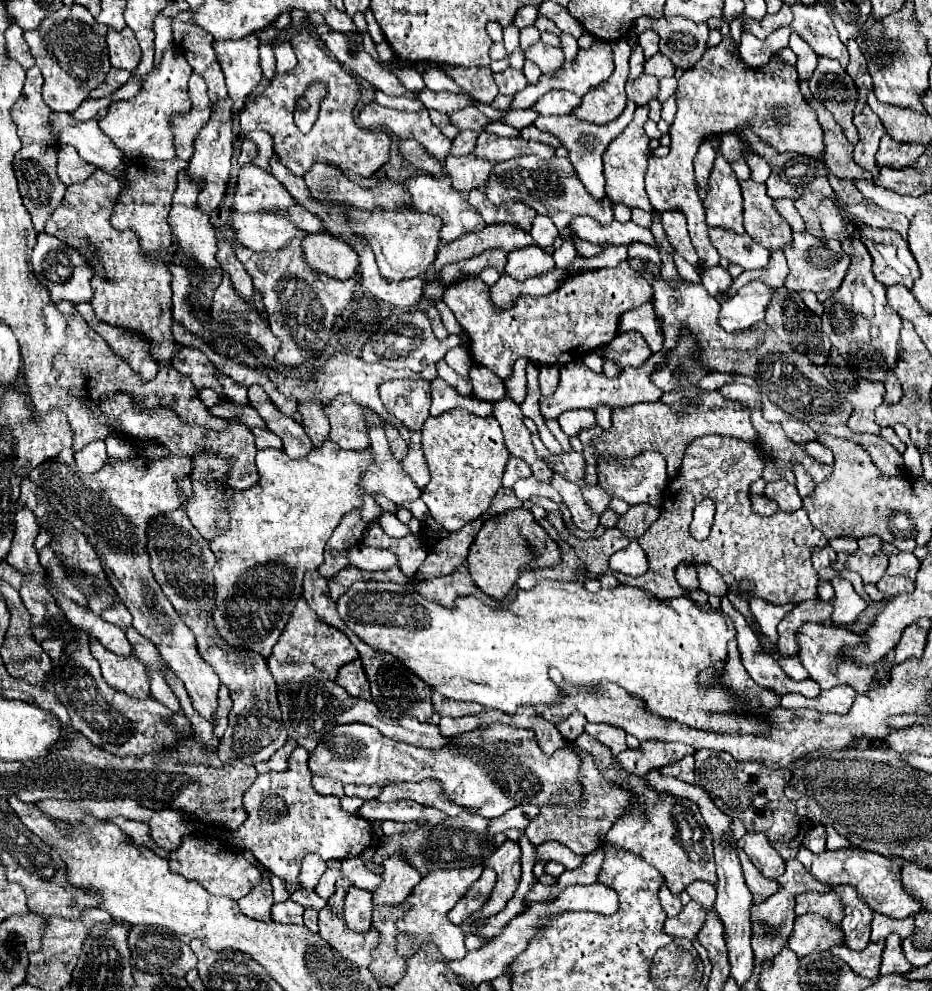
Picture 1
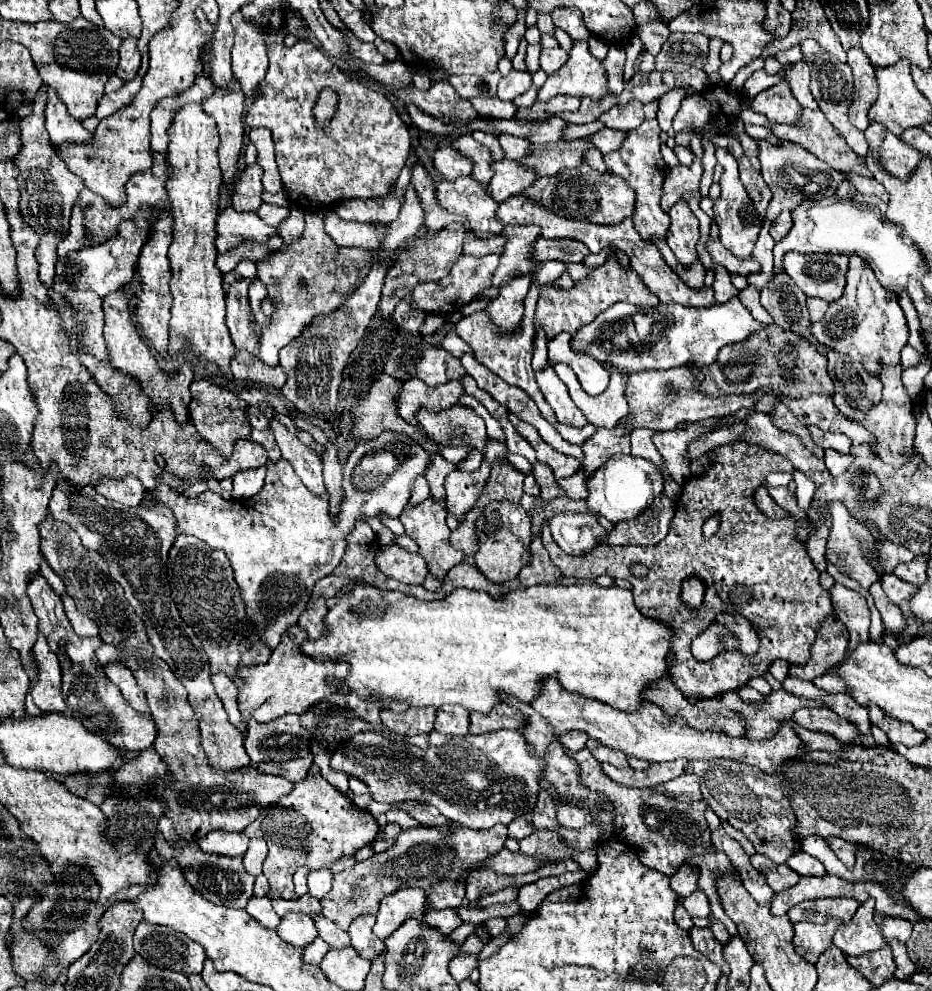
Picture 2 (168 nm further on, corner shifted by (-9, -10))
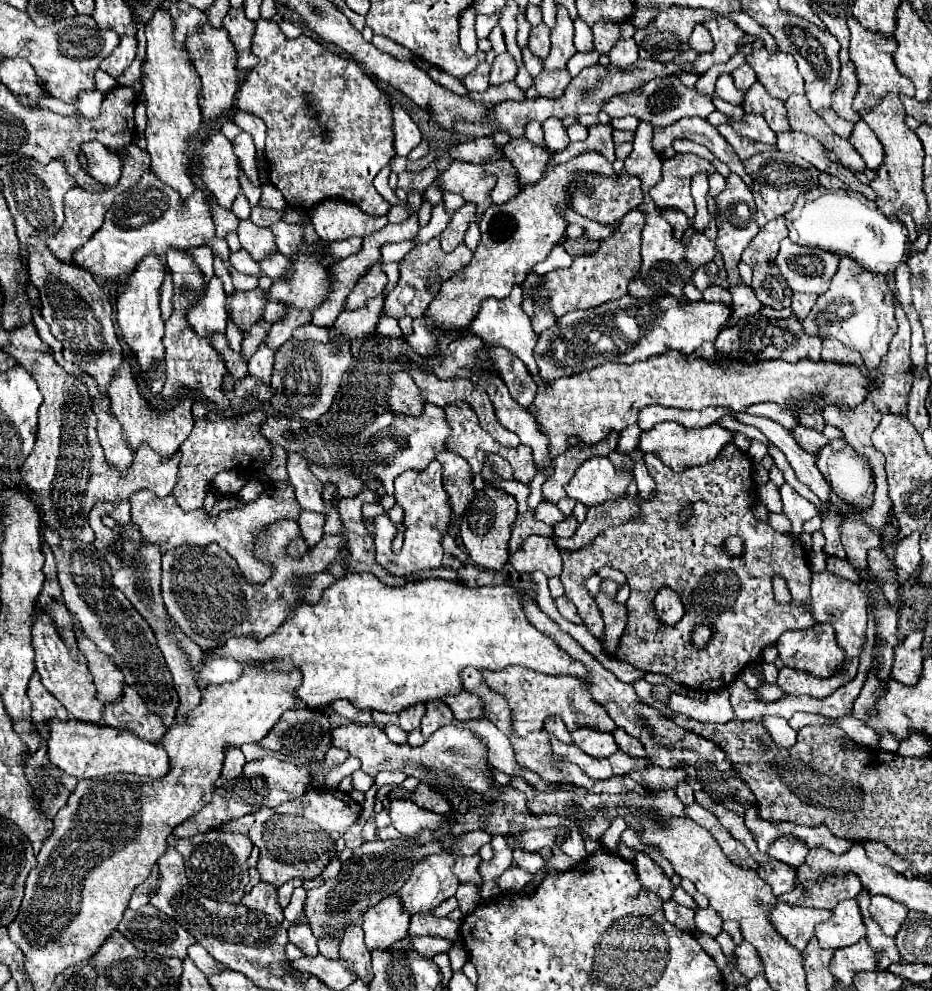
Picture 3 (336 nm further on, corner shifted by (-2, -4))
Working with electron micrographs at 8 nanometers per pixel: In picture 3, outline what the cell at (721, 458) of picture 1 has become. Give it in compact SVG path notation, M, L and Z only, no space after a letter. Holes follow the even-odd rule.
M728 444L728 448L724 448L724 452L720 452L720 456L718 456L712 464L704 464L704 466L688 468L688 472L672 472L668 466L664 466L664 464L662 464L662 460L660 460L658 456L644 456L644 464L646 464L648 472L652 474L652 478L656 480L656 500L650 500L648 504L644 504L644 512L640 514L640 518L638 518L636 522L632 520L632 522L628 522L628 524L622 524L620 528L608 528L608 530L604 530L602 534L598 534L598 536L596 536L596 540L594 540L592 544L584 546L584 548L580 548L580 550L562 550L562 548L560 548L560 554L562 554L562 560L564 560L560 580L562 580L562 584L564 584L566 596L568 596L568 598L576 604L578 614L582 616L584 624L588 626L588 630L590 630L596 638L600 638L600 632L604 632L604 624L600 624L600 614L596 612L596 608L592 608L592 598L590 598L590 594L588 594L588 590L584 588L584 584L582 584L582 582L584 582L584 578L592 576L592 574L594 574L598 568L602 568L602 566L612 566L612 568L618 568L618 570L620 570L620 572L624 572L624 576L628 578L630 598L628 598L628 602L626 602L626 608L628 608L628 632L624 632L624 640L620 642L620 656L616 656L616 658L624 658L624 660L628 660L628 662L636 664L636 668L642 668L642 670L646 670L646 672L664 674L664 676L672 678L674 682L678 682L678 684L686 686L686 688L692 688L692 690L712 692L712 690L722 690L722 688L728 688L728 686L730 686L730 682L732 682L732 680L736 680L736 678L738 678L738 674L740 674L746 666L762 662L762 652L764 652L764 648L766 648L766 646L776 644L776 642L778 642L778 638L780 638L784 632L788 632L788 630L804 630L804 628L812 628L812 626L816 624L816 620L814 620L814 616L812 616L810 608L808 608L812 572L810 572L810 568L808 568L806 550L802 548L802 542L800 542L800 538L798 538L798 536L792 536L792 534L780 534L780 532L776 532L776 530L774 530L768 522L757 520L756 516L752 514L752 506L757 499L754 490L754 480L752 480L752 460L750 460L750 456L748 456L744 450L736 448L736 444ZM686 508L690 508L690 510L692 510L692 512L690 512L692 516L686 520L688 524L686 524L686 522L680 522L680 514L682 514ZM730 536L740 536L740 538L742 538L742 542L744 542L744 550L742 550L742 554L734 556L734 554L726 552L724 542L726 542L726 538L730 538ZM774 576L780 576L780 578L784 578L784 580L786 580L788 590L790 590L790 596L792 596L792 602L788 602L788 604L780 604L780 602L776 602L776 600L774 600L774 592L772 592L772 578L774 578ZM662 586L670 586L670 588L674 588L676 592L680 592L682 602L684 602L684 608L686 608L686 614L684 614L684 616L682 616L682 620L680 620L678 624L674 624L674 626L666 626L666 624L662 624L662 622L658 620L656 612L654 612L654 598L656 598L656 594L658 594L658 590L660 590ZM700 622L710 624L710 626L716 630L716 632L714 632L714 636L712 636L712 640L710 640L710 644L706 646L706 650L696 650L696 648L690 644L690 632L692 632L692 628L694 628L696 624L700 624Z

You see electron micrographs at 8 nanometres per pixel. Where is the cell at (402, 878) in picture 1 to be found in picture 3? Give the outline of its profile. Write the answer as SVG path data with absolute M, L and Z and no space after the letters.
M392 894L364 914L362 928L366 934L366 946L370 950L390 948L396 940L402 940L408 934L408 926L410 914L404 910L400 896Z

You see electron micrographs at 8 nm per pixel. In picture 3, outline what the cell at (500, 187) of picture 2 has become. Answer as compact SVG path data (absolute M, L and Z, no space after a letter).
M524 136L510 140L502 148L502 154L506 160L512 162L514 170L516 170L516 178L520 184L532 184L534 180L540 180L544 176L548 160L550 160L548 150L532 144Z

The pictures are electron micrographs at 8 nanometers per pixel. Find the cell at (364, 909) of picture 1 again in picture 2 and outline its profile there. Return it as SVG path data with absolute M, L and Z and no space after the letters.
M359 916L351 922L349 926L349 936L351 936L351 946L357 950L357 954L369 962L373 962L377 956L381 956L385 952L385 944L383 940L379 940L373 934L373 924L375 924L375 916Z

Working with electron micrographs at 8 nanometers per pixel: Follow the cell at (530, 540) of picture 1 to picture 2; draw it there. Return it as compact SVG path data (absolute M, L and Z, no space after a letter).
M489 502L477 522L477 538L479 538L479 550L475 552L475 564L479 572L489 578L491 582L507 582L513 580L523 564L527 562L527 546L531 544L531 518L529 514L513 502Z

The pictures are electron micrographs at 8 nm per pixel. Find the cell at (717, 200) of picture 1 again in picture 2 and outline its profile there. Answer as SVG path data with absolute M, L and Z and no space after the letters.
M717 148L715 156L717 156L717 162L725 168L725 172L723 172L721 180L719 180L721 195L714 201L714 219L719 226L719 239L727 250L731 250L733 256L749 258L751 252L753 252L753 246L755 246L755 240L759 236L759 230L761 230L763 222L759 220L759 214L757 214L749 194L745 192L745 186L739 180L737 160L725 148Z

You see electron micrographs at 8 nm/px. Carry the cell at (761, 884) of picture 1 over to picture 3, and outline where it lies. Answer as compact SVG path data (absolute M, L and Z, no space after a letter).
M698 804L688 806L688 808L686 808L686 816L688 816L688 818L692 818L696 824L704 826L706 830L726 830L710 810L700 808Z

